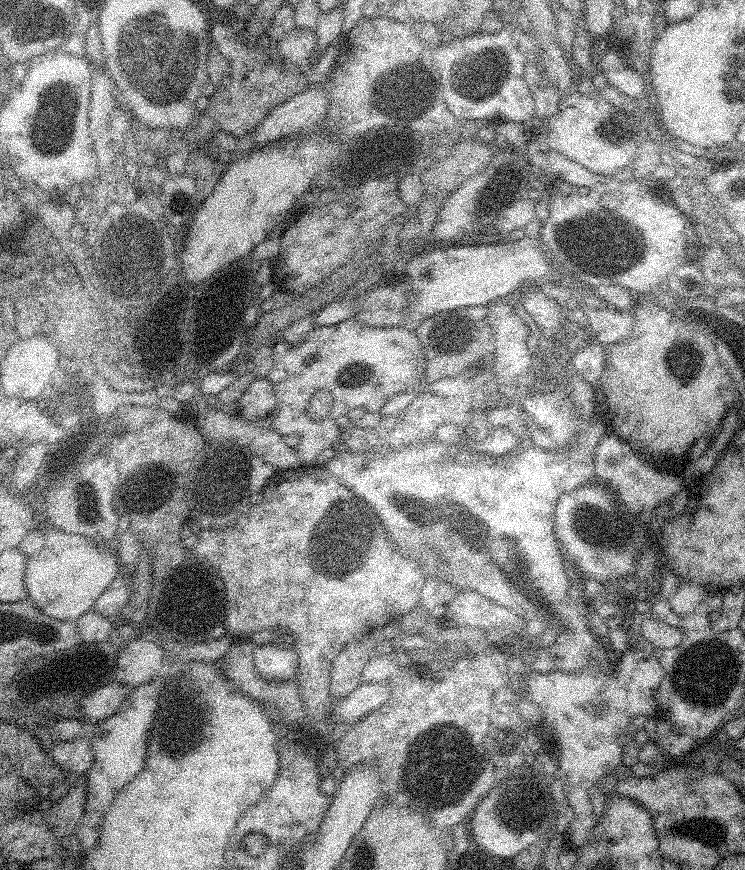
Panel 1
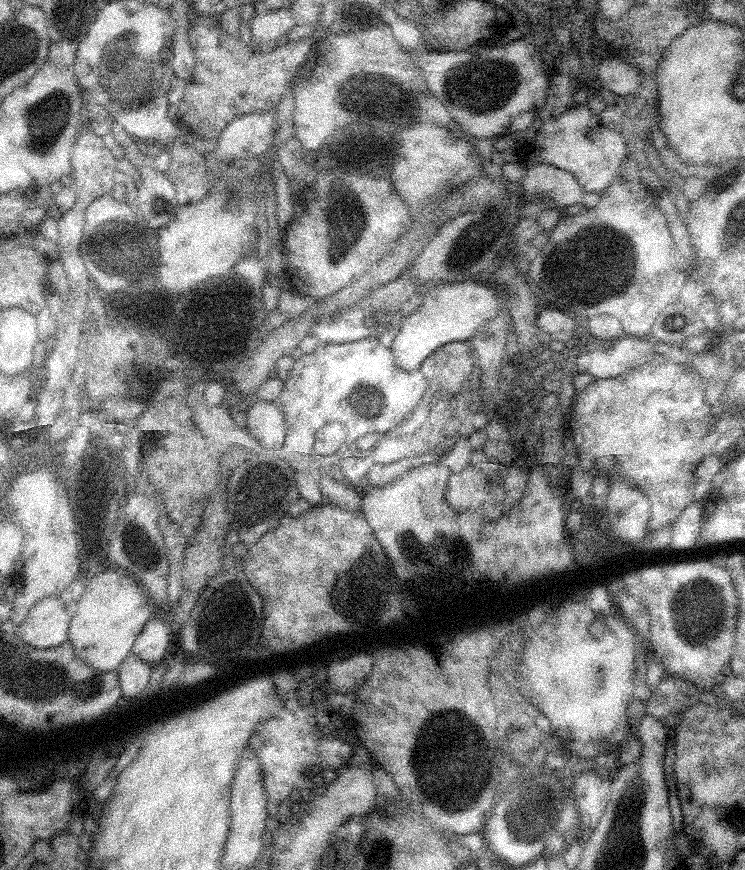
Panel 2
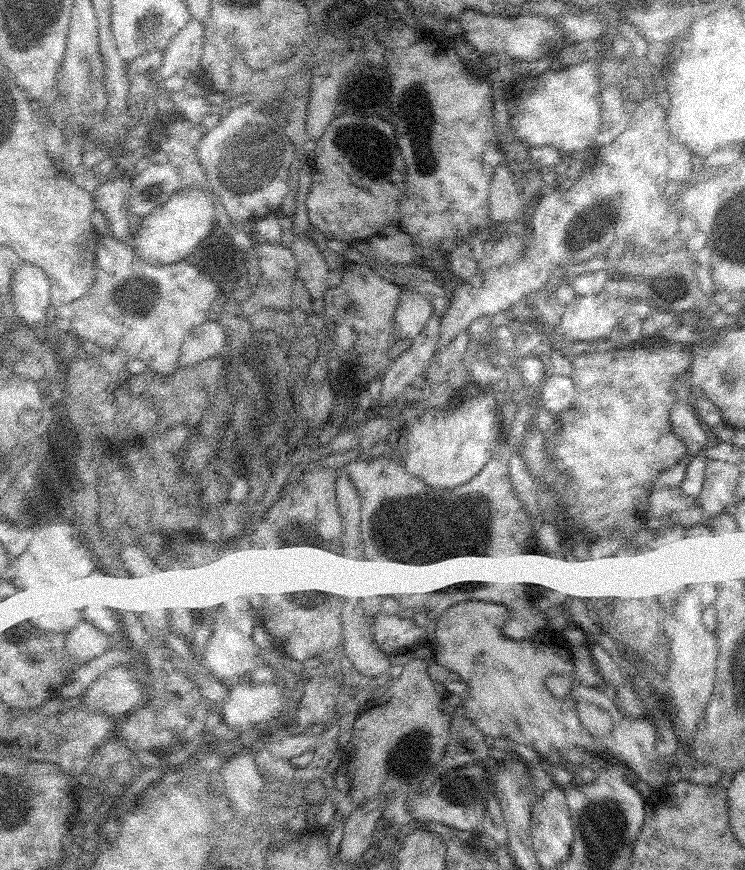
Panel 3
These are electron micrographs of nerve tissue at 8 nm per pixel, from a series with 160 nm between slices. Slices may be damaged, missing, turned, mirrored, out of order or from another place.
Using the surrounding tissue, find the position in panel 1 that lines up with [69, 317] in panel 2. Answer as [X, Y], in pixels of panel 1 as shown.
[86, 338]

